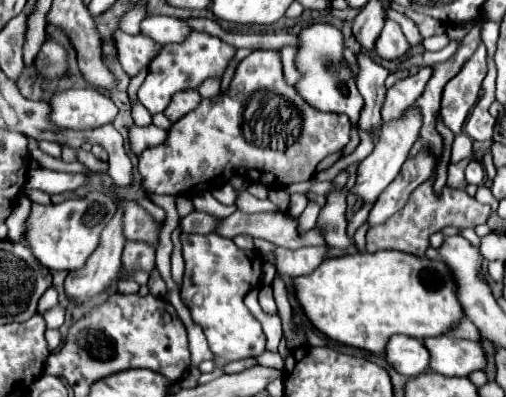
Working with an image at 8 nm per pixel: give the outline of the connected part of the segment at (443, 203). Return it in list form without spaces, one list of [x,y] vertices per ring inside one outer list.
[[[436,171],[426,183],[422,183],[414,189],[414,193],[410,195],[410,201],[406,203],[406,207],[402,211],[392,215],[386,223],[382,223],[374,229],[368,229],[368,235],[366,235],[368,253],[380,251],[380,249],[396,249],[396,251],[424,257],[426,249],[430,247],[432,233],[440,231],[444,227],[450,227],[450,225],[456,229],[466,229],[466,227],[476,227],[476,225],[486,223],[486,219],[490,215],[490,205],[482,205],[474,197],[466,195],[466,191],[452,189],[448,185],[442,187],[440,193],[436,193],[434,181],[436,181]]]

